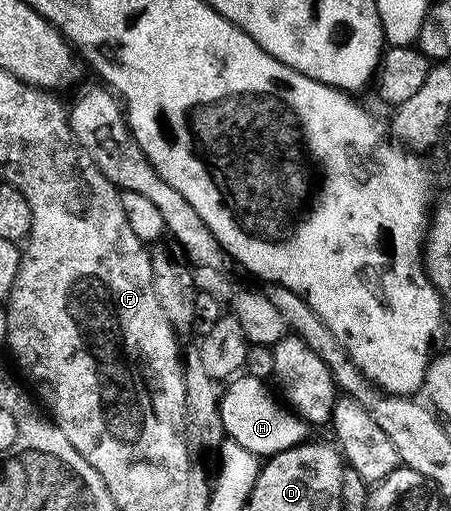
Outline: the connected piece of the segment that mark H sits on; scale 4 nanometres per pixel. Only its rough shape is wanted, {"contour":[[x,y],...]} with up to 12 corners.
{"contour":[[249,374],[227,385],[225,435],[259,458],[307,441],[310,426]]}

